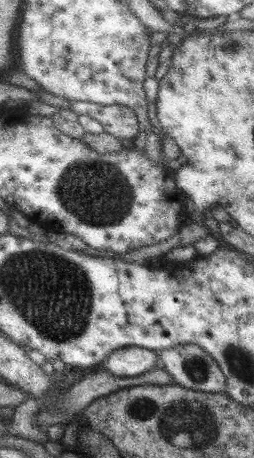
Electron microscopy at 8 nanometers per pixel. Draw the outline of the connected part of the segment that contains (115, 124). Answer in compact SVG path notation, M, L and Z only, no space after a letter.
M70 101L70 108L77 116L93 118L103 126L103 131L117 138L133 139L139 134L137 116L128 107L113 104L100 106L93 102Z

